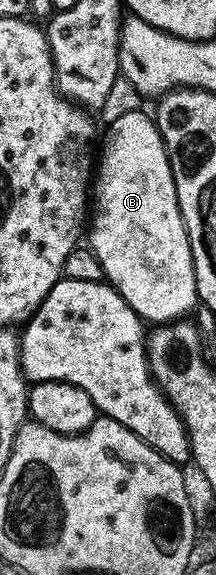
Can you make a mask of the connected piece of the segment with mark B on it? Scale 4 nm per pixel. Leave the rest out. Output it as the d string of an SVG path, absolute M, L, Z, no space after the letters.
M140 110L133 114L125 114L122 118L117 118L117 122L113 122L107 129L107 141L102 141L101 152L103 148L103 157L98 157L97 171L93 176L93 211L89 216L89 246L97 254L97 258L103 267L103 274L106 283L110 284L116 292L121 294L121 298L129 305L136 314L144 321L154 322L156 325L182 320L188 314L194 304L199 300L199 291L197 290L197 282L195 281L195 263L193 262L193 254L189 246L189 238L187 231L183 225L183 215L179 209L177 202L177 190L173 182L173 174L171 173L171 163L167 157L167 151L163 145L163 139L159 133L159 127L155 125L154 119L150 115L146 116L146 111Z

